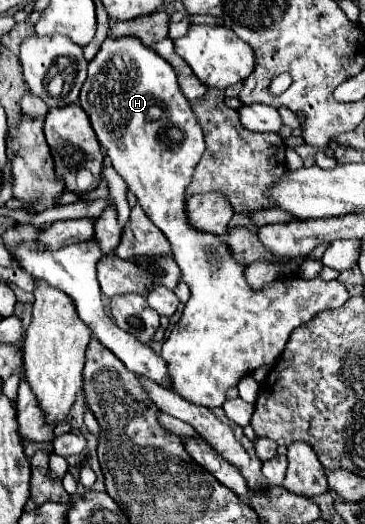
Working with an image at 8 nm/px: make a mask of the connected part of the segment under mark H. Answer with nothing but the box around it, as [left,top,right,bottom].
[79,37,349,407]

